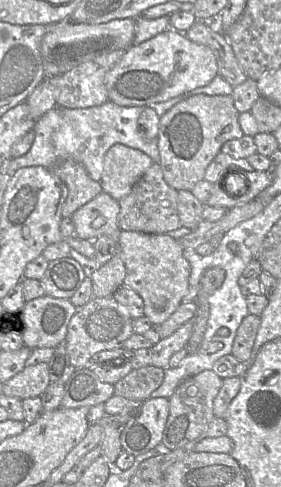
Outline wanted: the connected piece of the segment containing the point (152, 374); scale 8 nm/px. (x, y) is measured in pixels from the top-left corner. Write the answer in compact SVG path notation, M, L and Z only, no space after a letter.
M153 365L132 369L129 374L114 384L115 395L133 402L144 402L161 386L164 376L164 369Z

